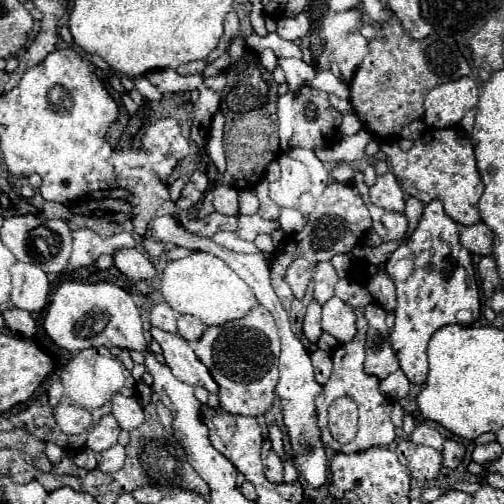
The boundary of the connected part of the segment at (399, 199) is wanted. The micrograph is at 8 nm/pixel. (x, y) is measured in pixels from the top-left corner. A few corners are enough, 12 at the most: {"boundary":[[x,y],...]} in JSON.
{"boundary":[[393,172],[377,176],[371,202],[403,212],[405,192]]}

